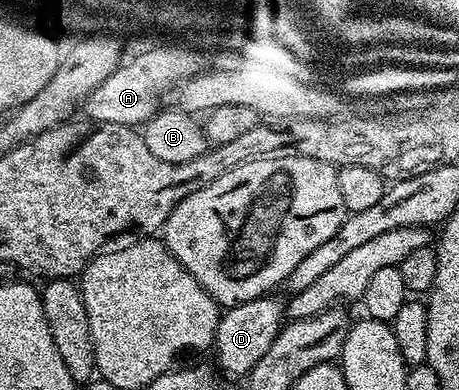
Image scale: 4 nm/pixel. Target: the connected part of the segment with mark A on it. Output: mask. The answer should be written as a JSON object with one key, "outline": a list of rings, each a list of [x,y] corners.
{"outline":[[[160,44],[157,48],[148,48],[141,56],[132,61],[121,63],[120,67],[102,82],[88,96],[82,105],[90,119],[101,124],[131,124],[144,126],[153,116],[161,111],[164,95],[168,91],[179,89],[184,81],[192,76],[198,76],[205,71],[204,56],[192,48],[183,48],[180,44]]]}

